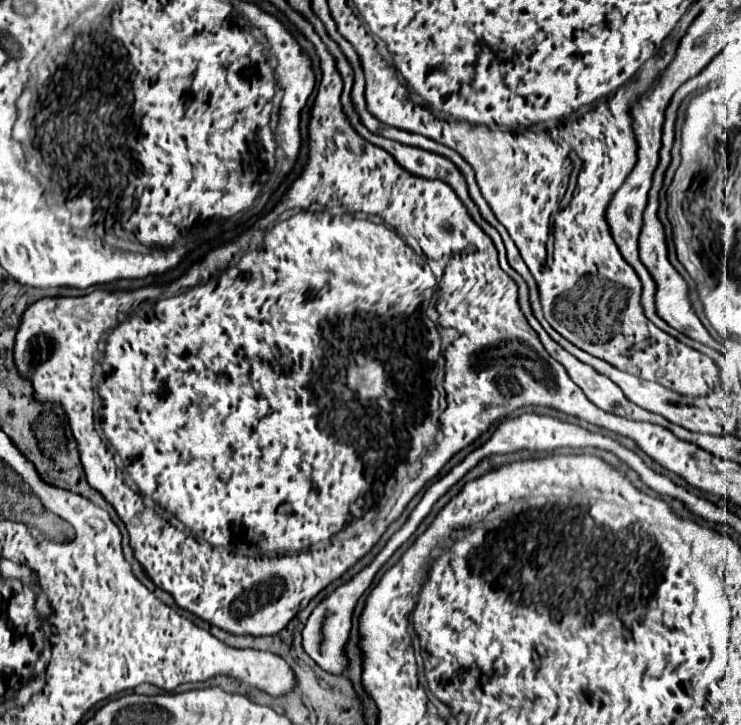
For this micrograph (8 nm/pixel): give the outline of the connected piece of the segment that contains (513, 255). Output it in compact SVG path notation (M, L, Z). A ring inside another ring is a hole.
M504 234L502 236L502 240L504 240L504 244L506 244L506 250L508 250L508 264L526 280L526 284L528 284L528 288L530 288L530 296L534 296L534 288L538 288L536 286L536 282L534 282L534 278L532 278L532 274L530 274L530 270L526 268L526 264L524 264L524 260L520 258L520 252L518 252L518 248L516 248L516 244L512 242L512 238L508 236L508 234Z

